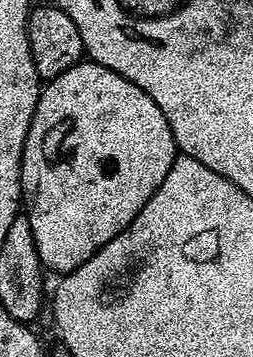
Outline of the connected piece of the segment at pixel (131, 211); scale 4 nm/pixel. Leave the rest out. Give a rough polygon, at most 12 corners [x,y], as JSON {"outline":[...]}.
{"outline":[[91,61],[43,84],[22,203],[43,266],[90,261],[176,142]]}

